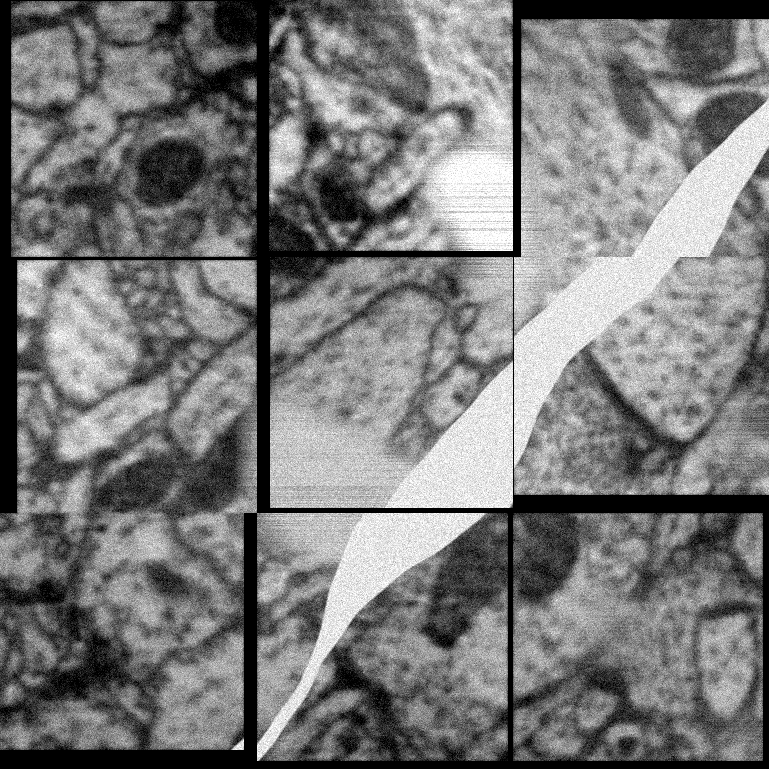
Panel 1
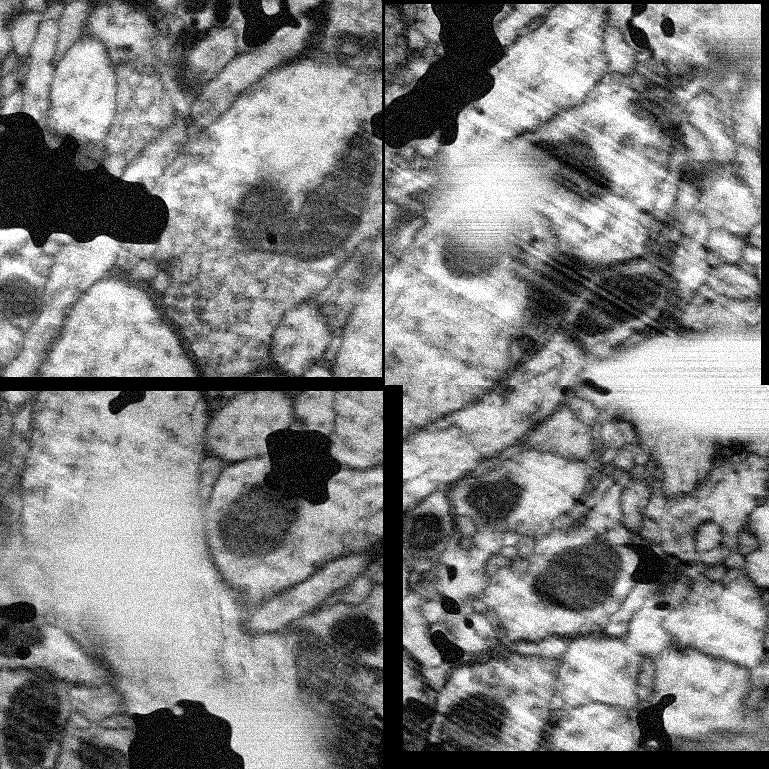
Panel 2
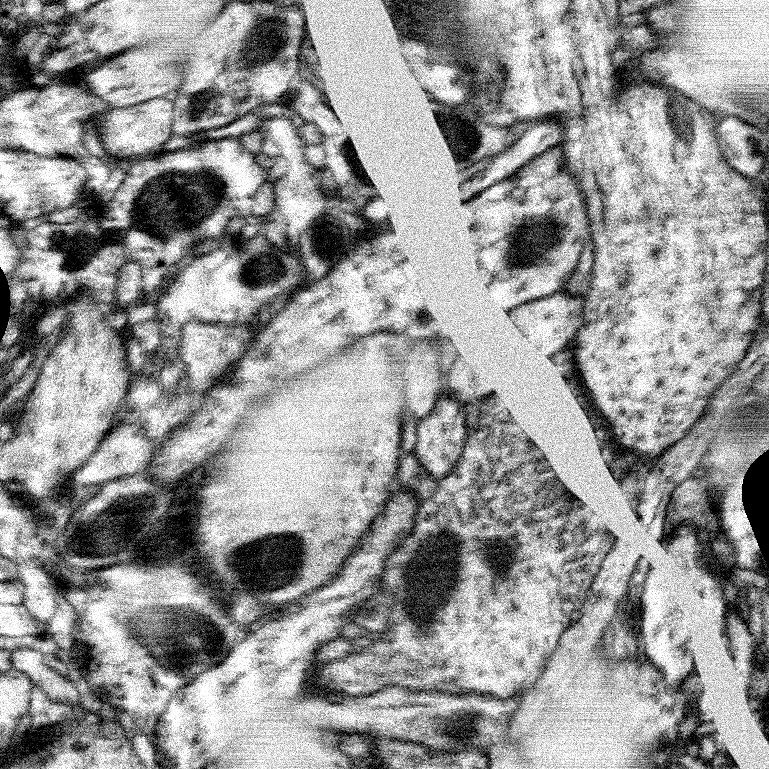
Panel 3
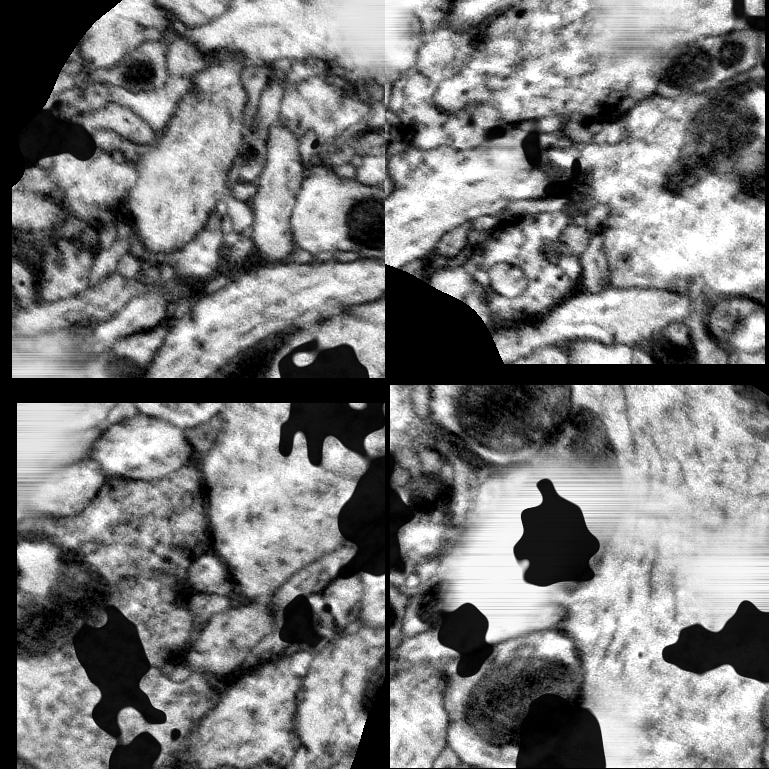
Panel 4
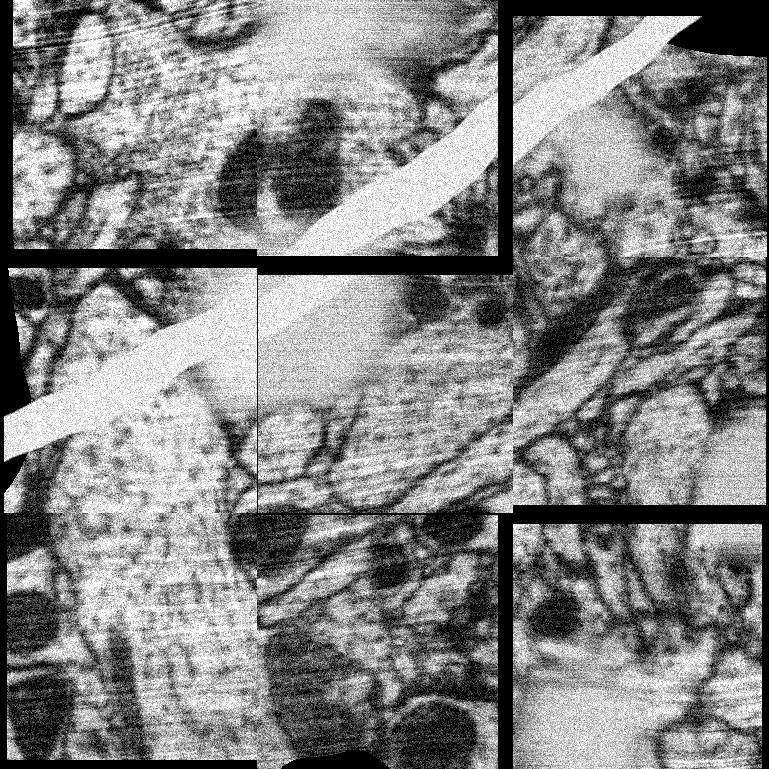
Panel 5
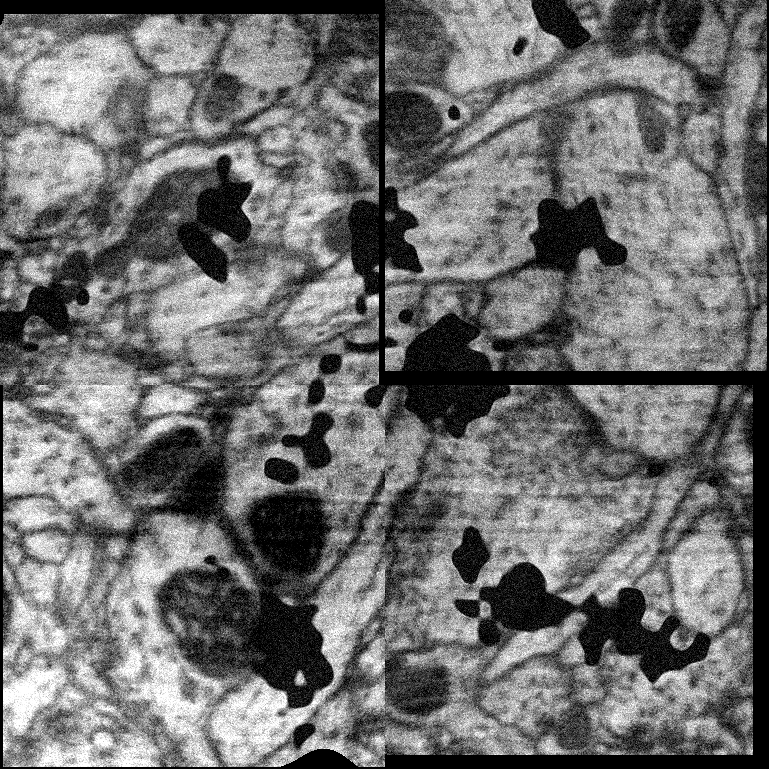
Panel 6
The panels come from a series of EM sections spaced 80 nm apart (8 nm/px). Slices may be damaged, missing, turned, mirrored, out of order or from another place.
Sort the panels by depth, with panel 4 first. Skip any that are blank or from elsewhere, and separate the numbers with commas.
4, 5, 1, 2, 3, 6

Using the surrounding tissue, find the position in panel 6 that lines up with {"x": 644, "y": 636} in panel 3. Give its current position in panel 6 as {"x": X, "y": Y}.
{"x": 668, "y": 609}

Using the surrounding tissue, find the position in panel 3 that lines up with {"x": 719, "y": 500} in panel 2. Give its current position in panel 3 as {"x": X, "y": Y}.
{"x": 50, "y": 272}

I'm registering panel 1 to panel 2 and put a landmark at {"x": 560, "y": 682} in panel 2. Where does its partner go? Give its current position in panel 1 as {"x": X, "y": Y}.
{"x": 174, "y": 61}

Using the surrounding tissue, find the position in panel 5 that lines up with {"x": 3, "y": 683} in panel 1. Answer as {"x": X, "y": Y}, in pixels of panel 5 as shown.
{"x": 747, "y": 108}

